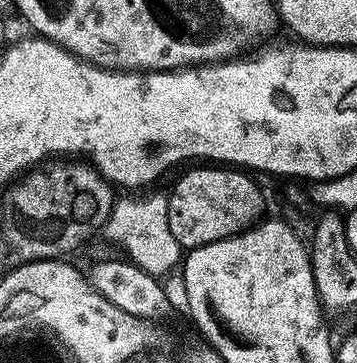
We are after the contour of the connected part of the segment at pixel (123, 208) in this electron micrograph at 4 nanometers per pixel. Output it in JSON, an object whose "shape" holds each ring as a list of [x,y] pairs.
{"shape":[[[166,193],[151,194],[145,198],[118,199],[103,224],[106,238],[123,248],[133,265],[156,278],[180,265],[183,248],[170,230],[169,198]]]}

